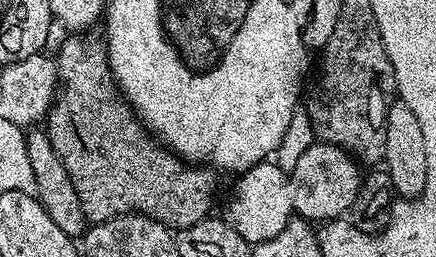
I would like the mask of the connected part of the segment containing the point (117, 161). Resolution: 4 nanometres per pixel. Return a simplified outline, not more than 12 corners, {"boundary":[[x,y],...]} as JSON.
{"boundary":[[106,41],[59,43],[45,129],[88,223],[212,213],[216,171],[164,148]]}

